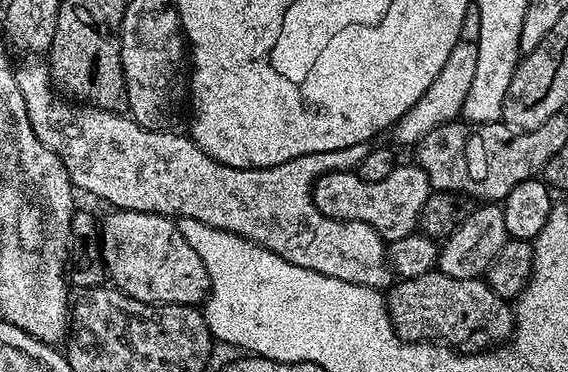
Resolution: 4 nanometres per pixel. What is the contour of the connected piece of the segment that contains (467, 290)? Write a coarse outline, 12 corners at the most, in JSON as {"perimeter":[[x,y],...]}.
{"perimeter":[[435,270],[389,289],[401,340],[466,354],[505,344],[513,307]]}

